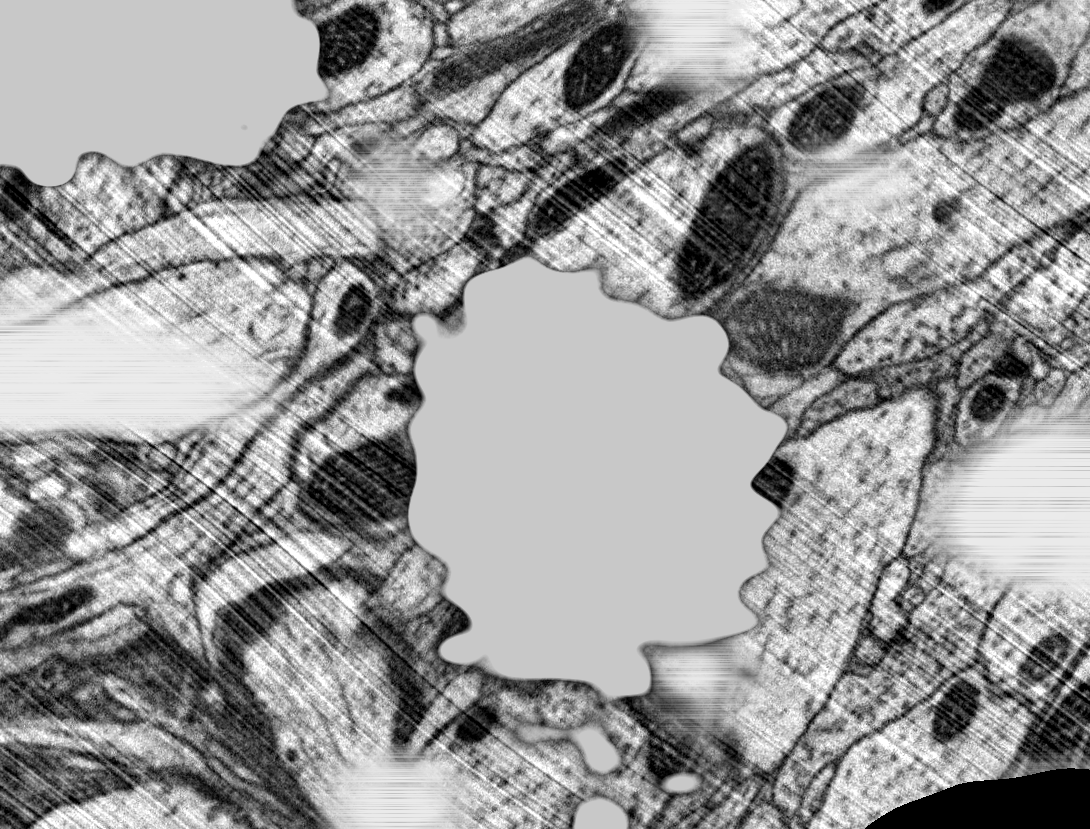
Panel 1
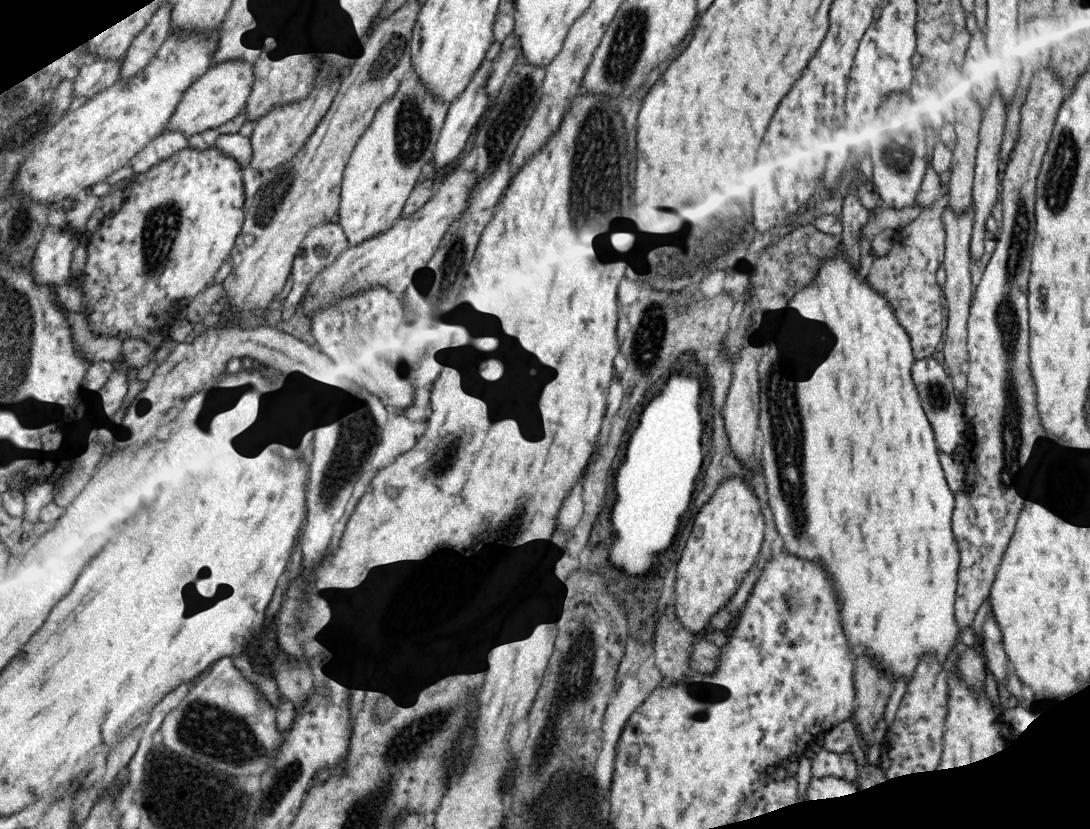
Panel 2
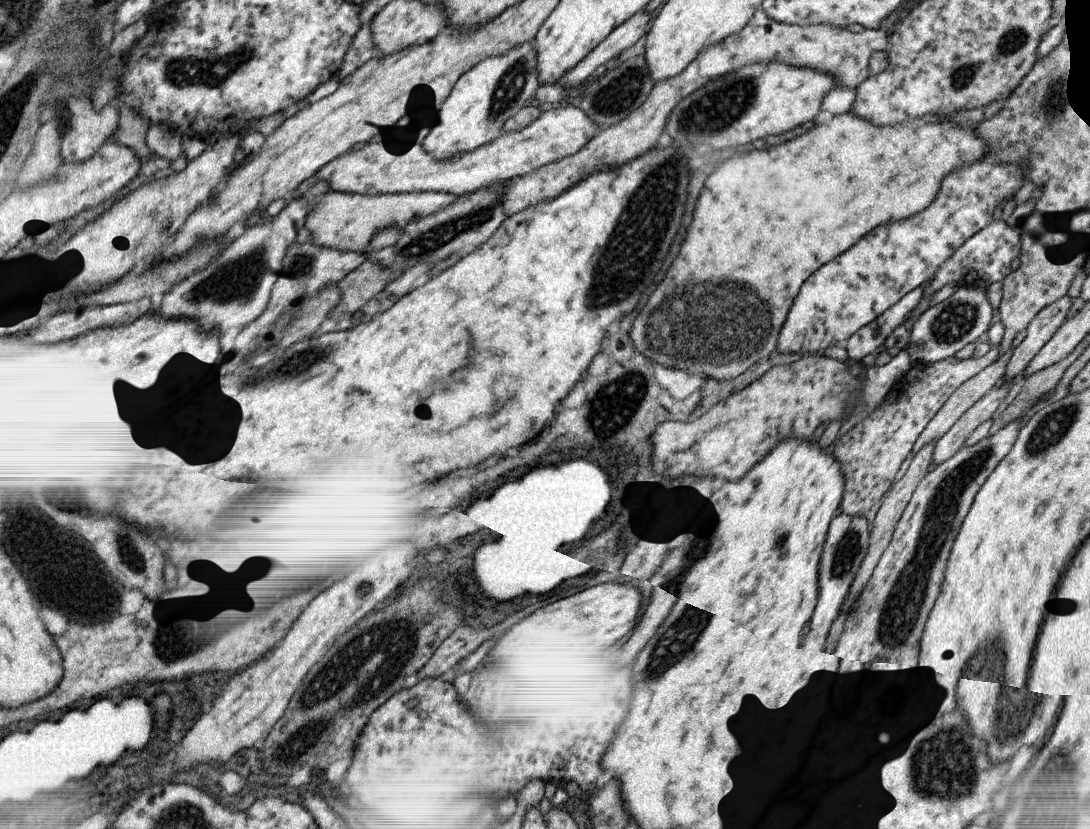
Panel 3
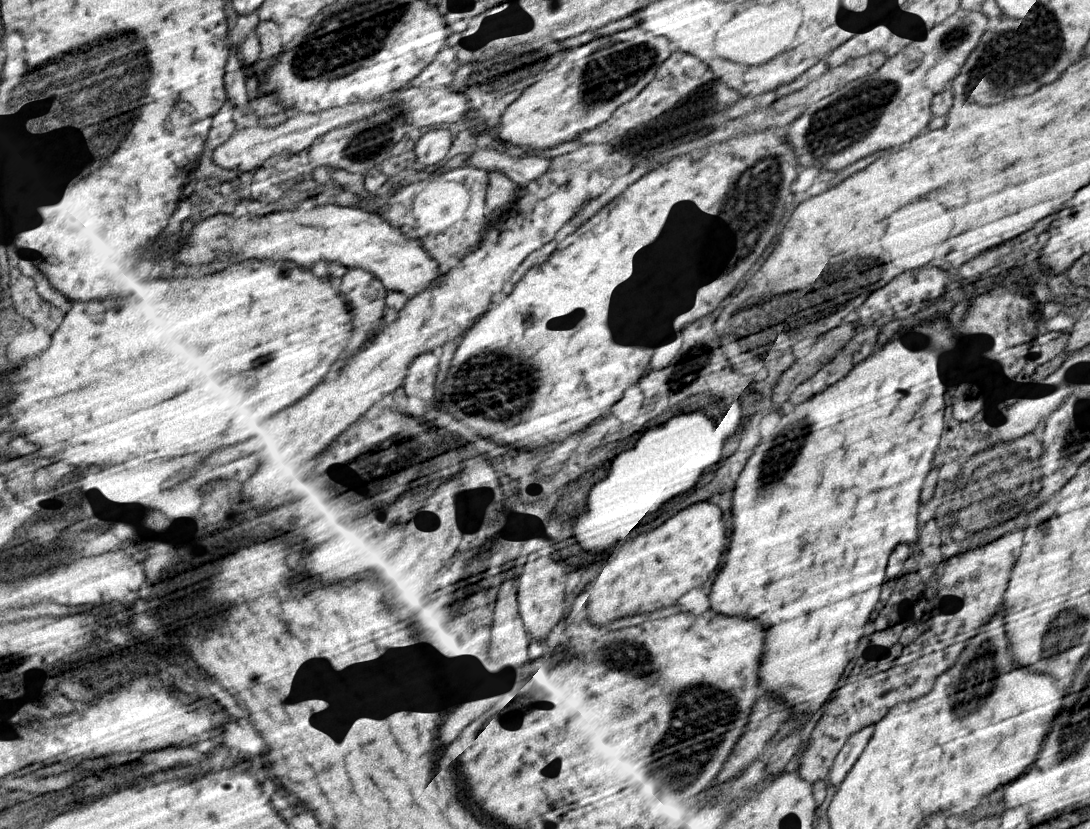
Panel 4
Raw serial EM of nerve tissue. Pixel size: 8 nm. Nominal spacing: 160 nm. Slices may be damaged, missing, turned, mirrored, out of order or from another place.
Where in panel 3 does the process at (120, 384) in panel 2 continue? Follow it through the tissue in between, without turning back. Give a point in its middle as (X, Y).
(75, 189)

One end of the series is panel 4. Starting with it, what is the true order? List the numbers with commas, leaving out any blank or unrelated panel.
4, 1, 2, 3

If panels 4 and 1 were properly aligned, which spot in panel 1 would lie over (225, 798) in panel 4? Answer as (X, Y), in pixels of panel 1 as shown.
(225, 780)

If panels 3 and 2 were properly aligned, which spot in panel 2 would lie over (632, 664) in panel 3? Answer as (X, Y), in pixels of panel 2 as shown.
(783, 577)

